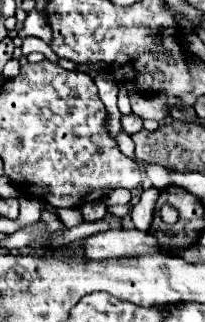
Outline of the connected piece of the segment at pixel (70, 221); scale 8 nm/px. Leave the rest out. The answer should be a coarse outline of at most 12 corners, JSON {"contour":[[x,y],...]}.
{"contour":[[45,205],[47,211],[57,211],[65,227],[83,221],[79,209],[57,209]]}

